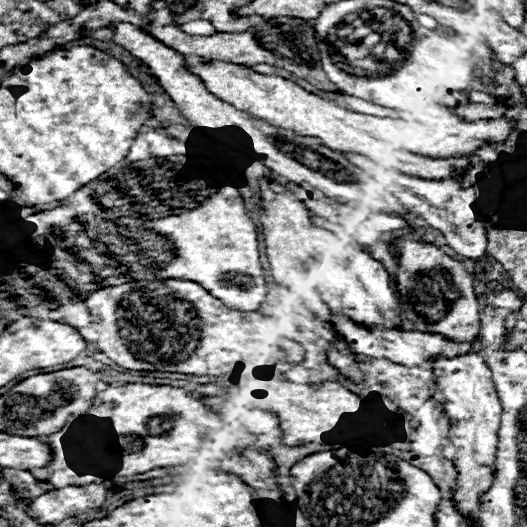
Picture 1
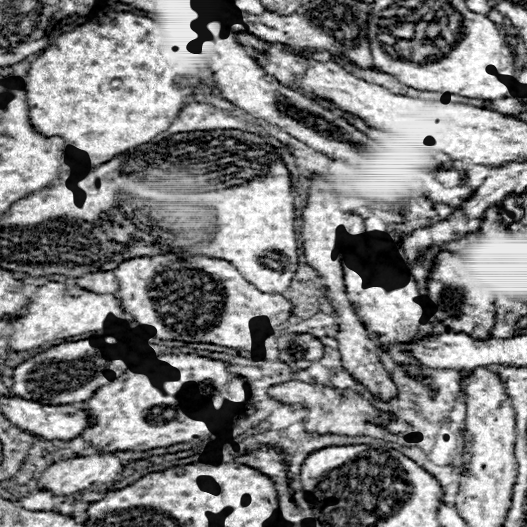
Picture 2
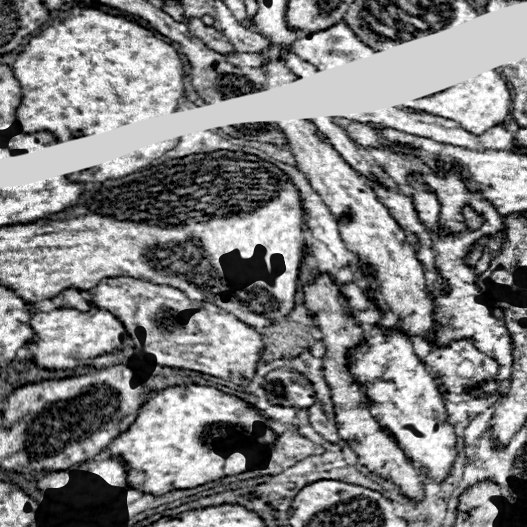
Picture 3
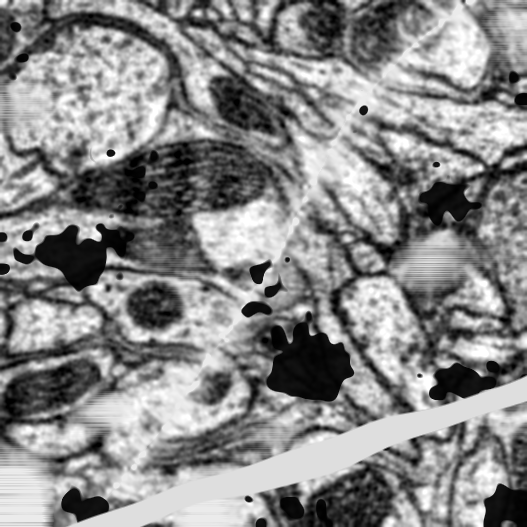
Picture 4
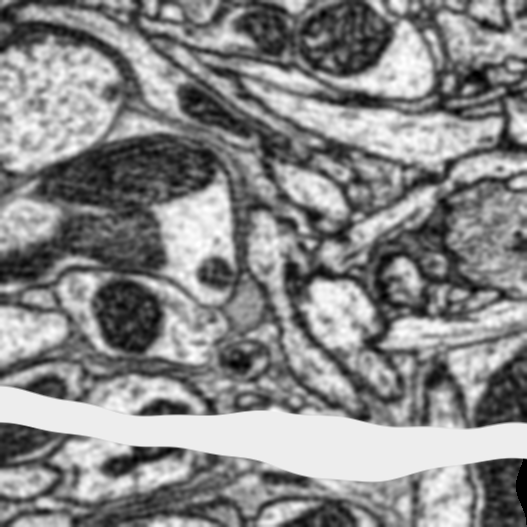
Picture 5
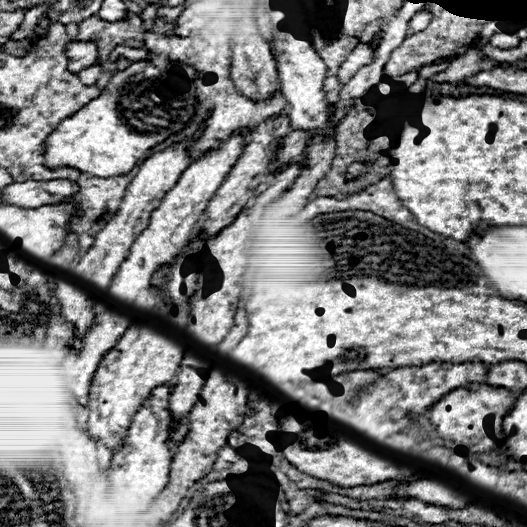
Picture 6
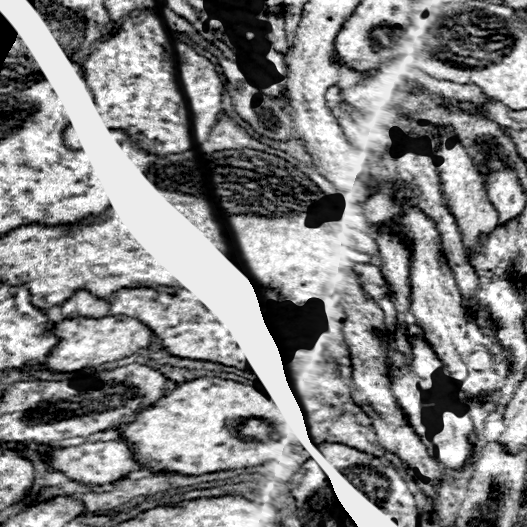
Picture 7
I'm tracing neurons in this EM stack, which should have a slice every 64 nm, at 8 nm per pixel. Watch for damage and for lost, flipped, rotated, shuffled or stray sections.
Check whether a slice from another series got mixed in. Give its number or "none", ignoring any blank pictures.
none

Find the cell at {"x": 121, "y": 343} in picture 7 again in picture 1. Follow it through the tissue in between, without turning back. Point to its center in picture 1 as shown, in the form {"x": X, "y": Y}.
{"x": 33, "y": 343}

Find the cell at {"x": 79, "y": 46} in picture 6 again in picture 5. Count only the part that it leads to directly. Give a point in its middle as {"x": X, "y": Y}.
{"x": 485, "y": 7}

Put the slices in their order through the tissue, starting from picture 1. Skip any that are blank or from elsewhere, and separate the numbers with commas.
1, 2, 5, 4, 3, 7, 6

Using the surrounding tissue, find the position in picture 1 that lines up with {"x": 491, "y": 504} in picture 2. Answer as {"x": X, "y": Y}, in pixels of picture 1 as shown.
{"x": 479, "y": 499}

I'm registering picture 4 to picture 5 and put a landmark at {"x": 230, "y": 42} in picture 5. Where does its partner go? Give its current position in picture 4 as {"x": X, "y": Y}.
{"x": 276, "y": 40}

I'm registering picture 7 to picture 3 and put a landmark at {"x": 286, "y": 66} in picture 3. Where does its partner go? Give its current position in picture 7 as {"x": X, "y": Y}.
{"x": 320, "y": 104}

